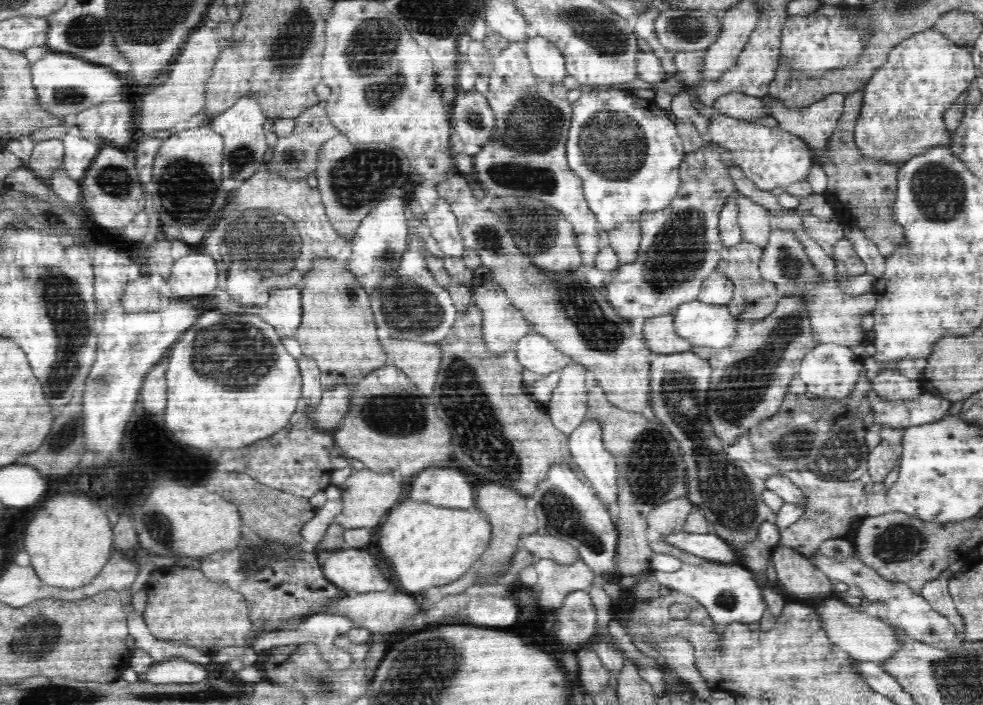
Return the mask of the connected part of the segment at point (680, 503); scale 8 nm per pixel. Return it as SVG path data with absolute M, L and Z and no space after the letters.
M686 496L664 502L647 514L647 526L664 535L680 532L692 506Z

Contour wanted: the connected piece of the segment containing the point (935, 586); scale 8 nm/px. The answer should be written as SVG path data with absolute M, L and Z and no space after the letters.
M967 557L951 562L940 574L939 577L928 581L923 585L921 595L928 600L932 609L948 617L948 620L955 627L958 642L964 642L964 623L960 614L956 610L953 598L949 593L950 577L966 566Z

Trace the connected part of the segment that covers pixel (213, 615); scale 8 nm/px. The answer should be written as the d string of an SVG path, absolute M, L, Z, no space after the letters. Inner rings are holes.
M176 565L159 567L150 574L144 589L147 594L147 601L143 617L150 629L150 634L156 638L157 643L170 644L172 641L184 643L212 655L224 646L249 645L249 641L252 642L260 635L254 631L249 616L251 606L247 604L244 595L239 591L230 589L225 582L210 581L210 578L200 572L200 569L183 568Z

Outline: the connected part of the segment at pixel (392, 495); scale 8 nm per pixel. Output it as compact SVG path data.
M368 468L354 472L339 485L337 491L341 493L343 511L340 516L335 518L334 522L342 525L345 529L377 526L380 524L382 516L386 516L388 510L392 510L405 497L401 483L394 480L392 473L377 474Z

